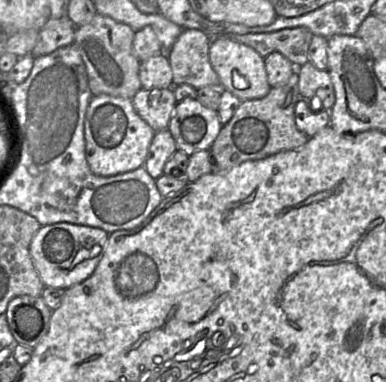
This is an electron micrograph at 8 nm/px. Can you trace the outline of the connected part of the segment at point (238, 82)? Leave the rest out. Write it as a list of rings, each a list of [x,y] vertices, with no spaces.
[[[227,36],[214,37],[210,42],[209,60],[220,79],[221,89],[230,91],[241,101],[261,99],[271,89],[267,80],[264,58],[248,45]]]

